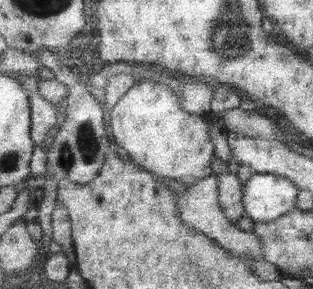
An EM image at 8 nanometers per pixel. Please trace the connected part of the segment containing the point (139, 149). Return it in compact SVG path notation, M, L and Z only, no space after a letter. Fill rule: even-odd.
M159 81L136 84L113 108L112 128L116 141L132 156L133 161L161 177L173 178L182 184L191 185L215 173L216 146L210 137L206 115L190 114L184 110L175 90Z

